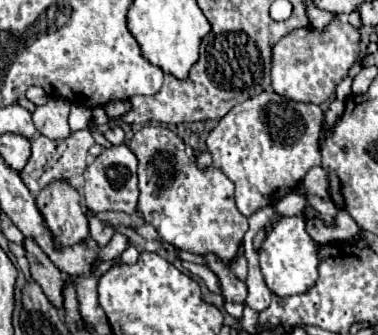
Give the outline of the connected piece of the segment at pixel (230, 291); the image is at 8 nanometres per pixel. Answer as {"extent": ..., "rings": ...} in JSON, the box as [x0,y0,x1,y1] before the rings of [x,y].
{"extent":[162,244,248,302],"rings":[[[162,244],[166,252],[174,252],[176,258],[180,260],[186,260],[186,262],[196,262],[196,264],[206,264],[212,272],[218,274],[220,278],[220,284],[222,284],[222,294],[230,300],[230,302],[244,302],[246,296],[248,296],[248,288],[246,284],[234,276],[234,272],[230,268],[226,268],[226,264],[222,264],[216,256],[196,256],[196,254],[190,254],[190,252],[178,252],[174,250],[172,246],[166,246]]]}

